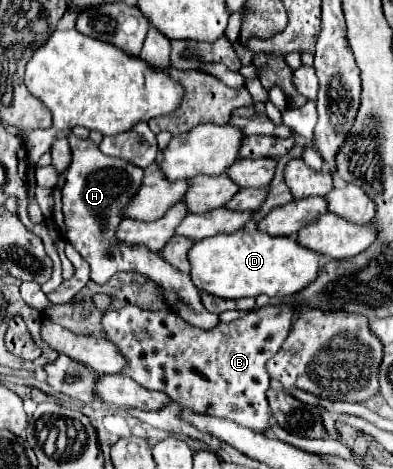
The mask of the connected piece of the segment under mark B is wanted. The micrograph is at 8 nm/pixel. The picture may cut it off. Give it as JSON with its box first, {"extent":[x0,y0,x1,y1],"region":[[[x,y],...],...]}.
{"extent":[100,305,294,433],"region":[[[268,305],[244,317],[202,331],[192,327],[170,309],[144,311],[140,307],[108,309],[100,321],[104,339],[114,343],[126,357],[124,375],[132,377],[146,389],[166,393],[182,409],[232,419],[238,425],[258,433],[268,433],[270,407],[266,401],[268,371],[266,361],[274,357],[292,325],[294,307]]]}

